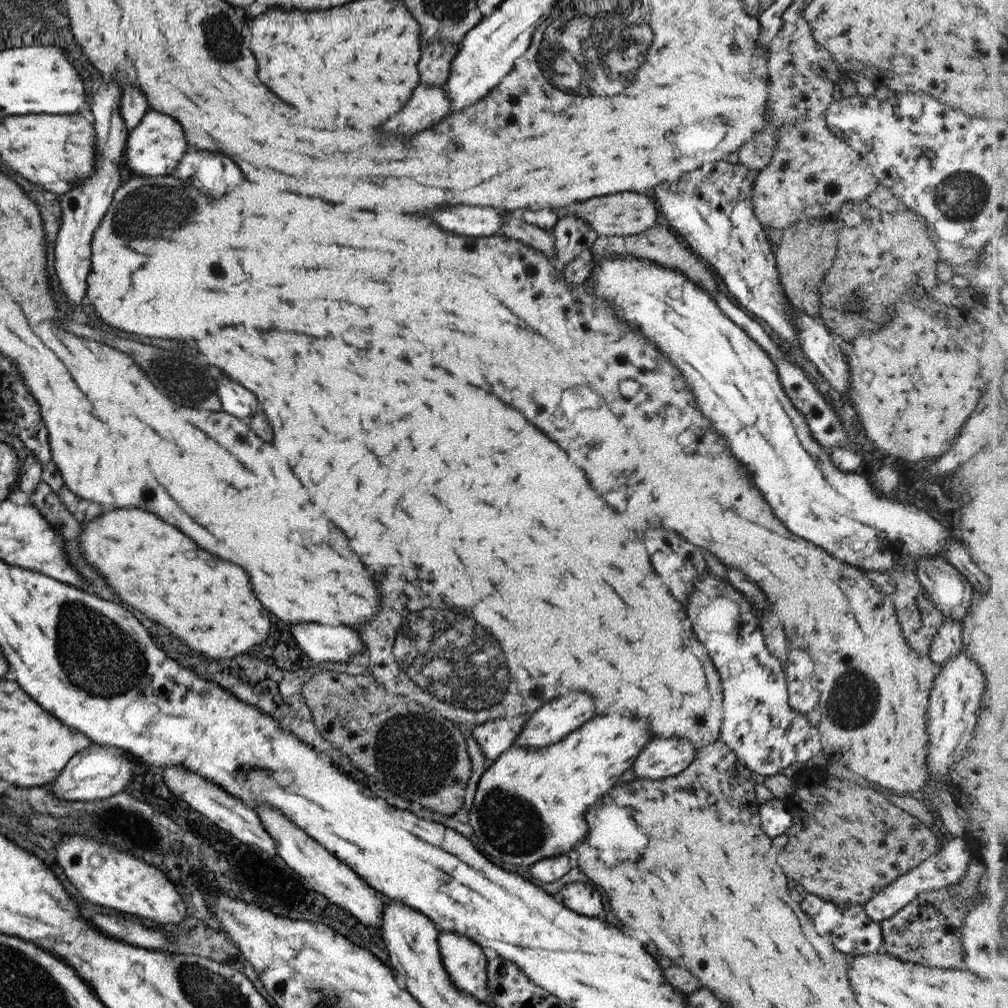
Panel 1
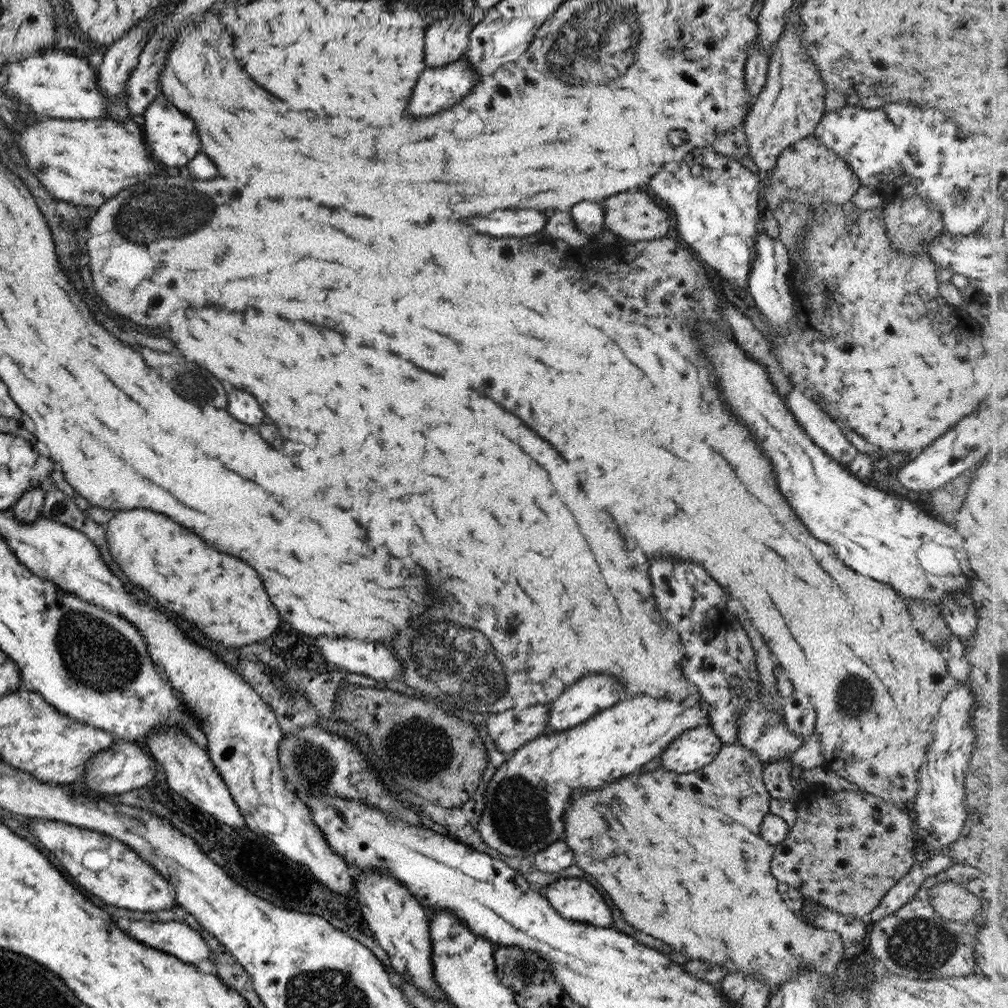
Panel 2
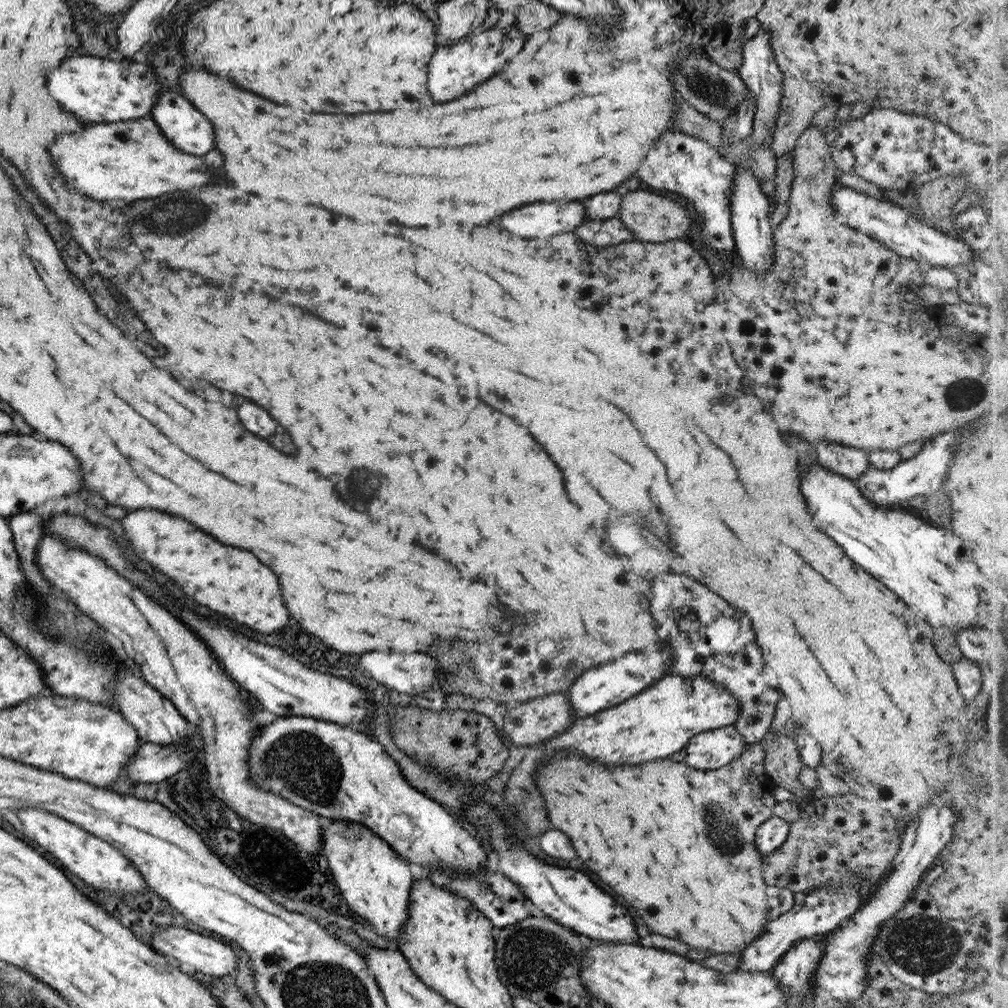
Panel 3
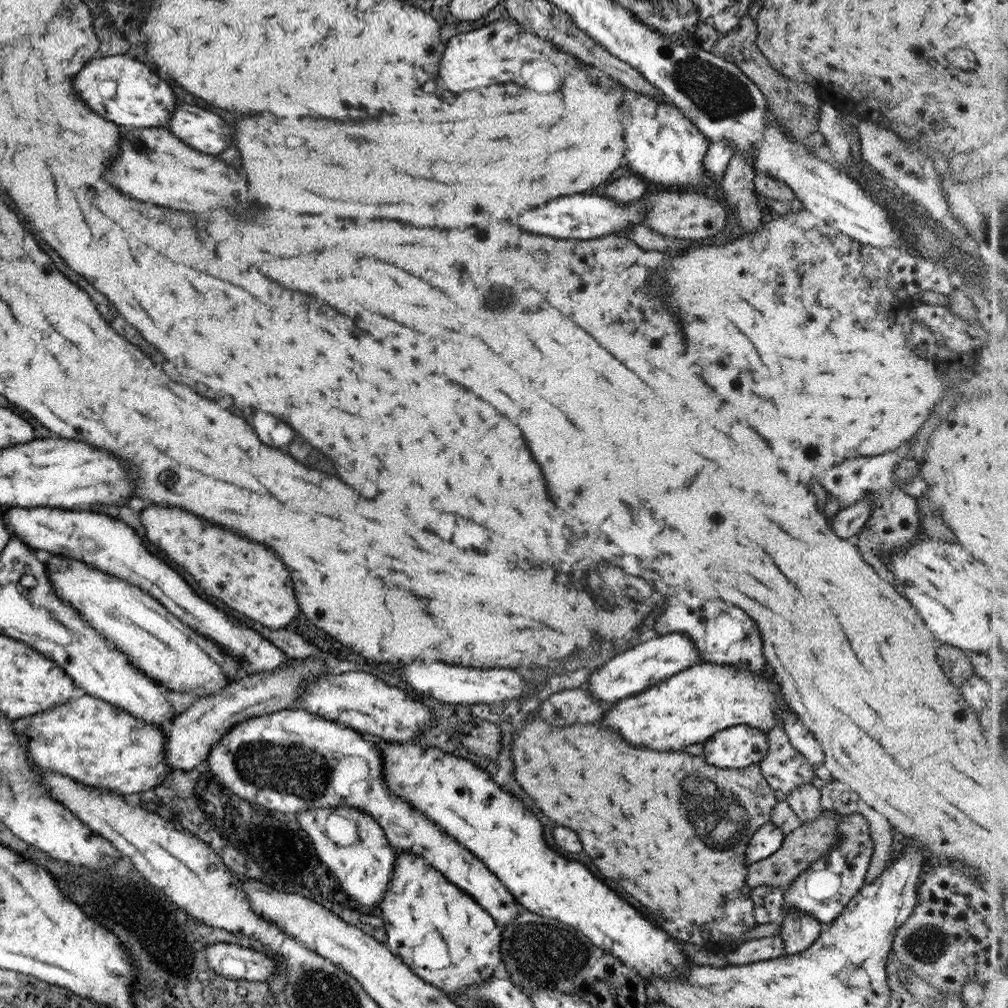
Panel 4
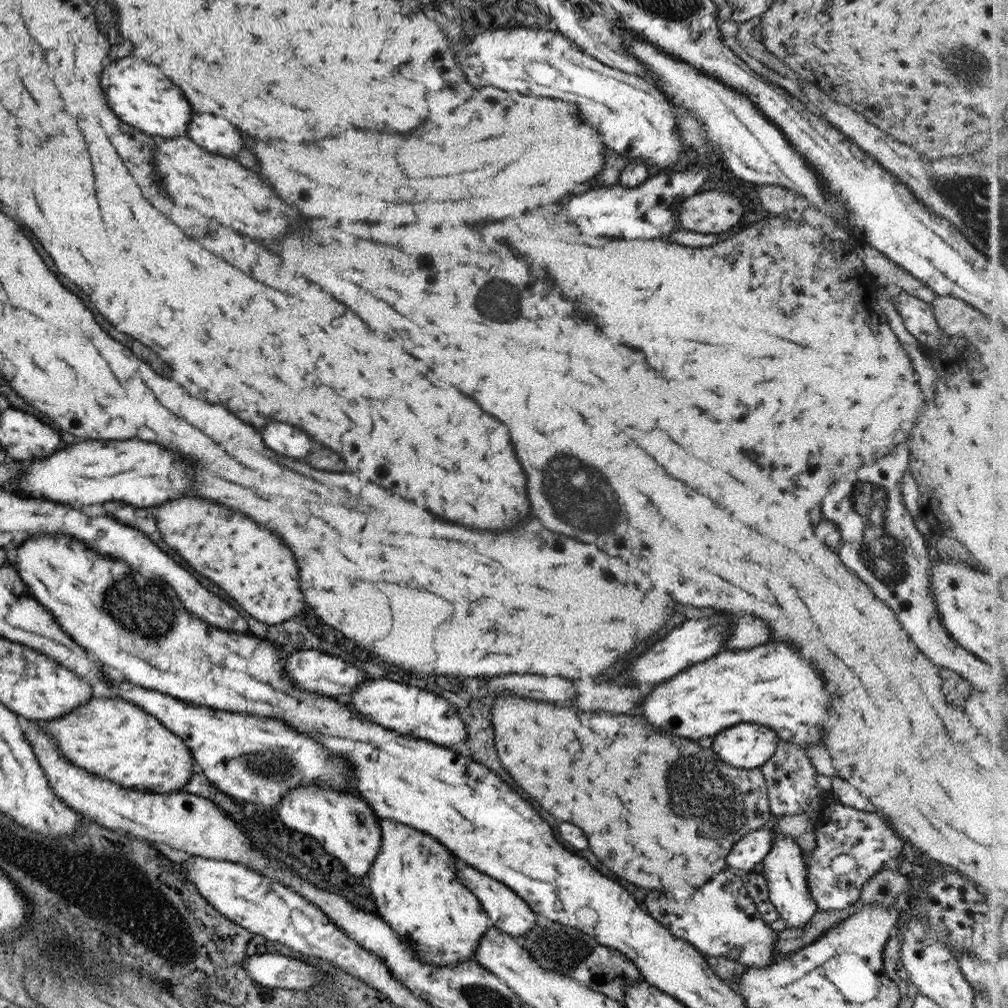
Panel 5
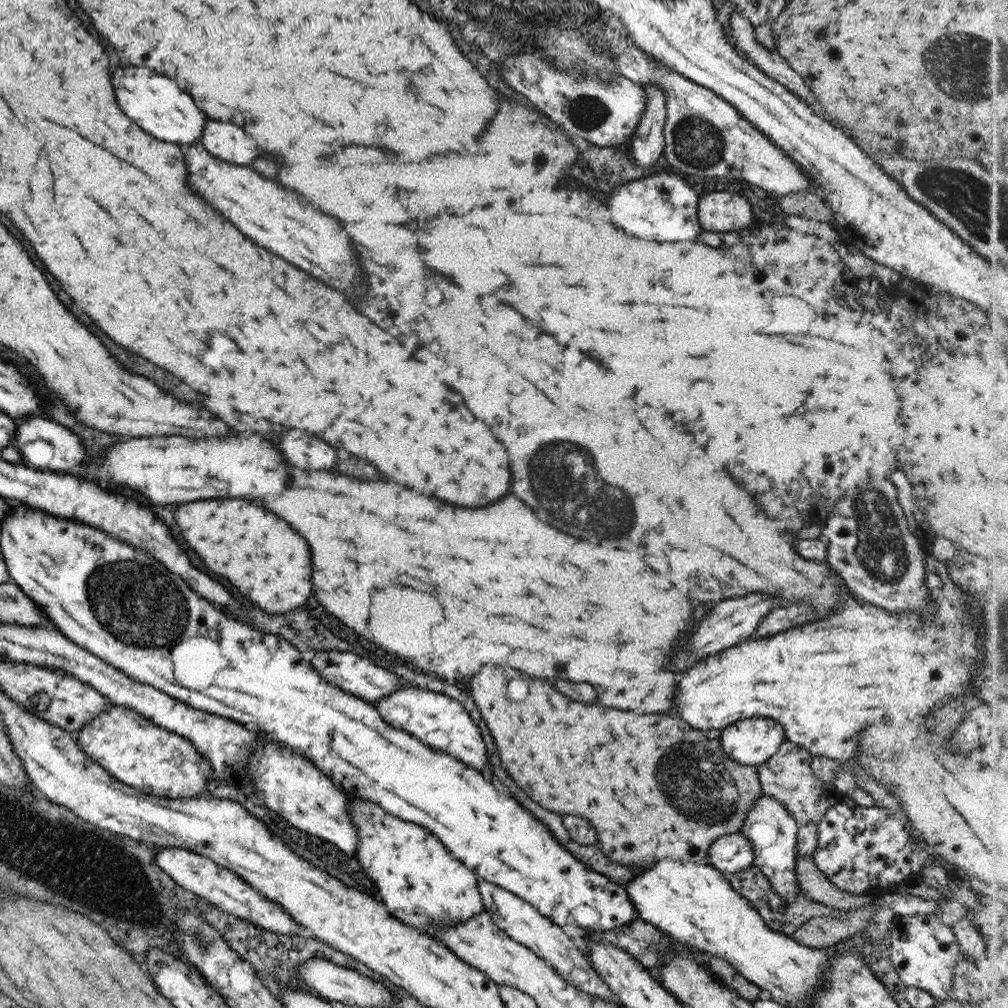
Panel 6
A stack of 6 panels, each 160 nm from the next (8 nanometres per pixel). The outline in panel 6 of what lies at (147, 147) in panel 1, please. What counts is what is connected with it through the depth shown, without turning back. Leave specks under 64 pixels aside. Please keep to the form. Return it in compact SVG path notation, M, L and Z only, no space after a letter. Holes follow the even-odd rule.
M207 120L201 144L211 156L217 156L219 160L231 164L247 166L259 156L255 140L249 134L245 134L239 126L227 122L223 124Z

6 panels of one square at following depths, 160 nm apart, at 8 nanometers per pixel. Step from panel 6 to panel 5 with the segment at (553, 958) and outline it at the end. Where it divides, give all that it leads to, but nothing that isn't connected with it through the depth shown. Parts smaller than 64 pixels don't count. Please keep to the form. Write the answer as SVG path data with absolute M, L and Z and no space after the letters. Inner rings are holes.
M455 857L458 881L469 889L475 895L475 898L480 902L485 914L490 920L491 926L498 928L501 932L508 934L512 937L519 937L529 932L533 926L536 926L535 916L533 911L525 904L525 901L517 896L510 888L507 888L504 884L497 882L489 878L485 874L477 872L474 868L471 868L468 864L464 864L461 860Z

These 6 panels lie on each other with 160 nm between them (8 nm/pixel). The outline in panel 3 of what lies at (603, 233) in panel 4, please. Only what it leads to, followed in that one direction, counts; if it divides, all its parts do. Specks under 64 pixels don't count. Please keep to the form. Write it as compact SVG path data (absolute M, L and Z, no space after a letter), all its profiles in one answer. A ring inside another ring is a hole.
M555 200L549 204L529 204L511 210L499 218L499 226L519 238L549 238L557 234L571 233L588 218L581 202Z

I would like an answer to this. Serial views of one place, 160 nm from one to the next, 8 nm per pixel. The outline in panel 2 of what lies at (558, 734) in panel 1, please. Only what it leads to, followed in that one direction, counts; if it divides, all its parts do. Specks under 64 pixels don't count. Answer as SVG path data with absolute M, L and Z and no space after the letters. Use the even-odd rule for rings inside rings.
M585 676L561 692L548 706L544 734L575 728L599 711L605 711L619 701L619 684L609 676Z

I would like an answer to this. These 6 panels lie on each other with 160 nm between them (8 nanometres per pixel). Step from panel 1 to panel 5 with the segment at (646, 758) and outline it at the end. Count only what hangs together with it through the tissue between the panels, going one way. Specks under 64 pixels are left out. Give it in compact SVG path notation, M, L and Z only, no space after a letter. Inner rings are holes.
M735 724L713 736L710 748L717 759L733 768L754 769L773 757L778 739L772 728Z

